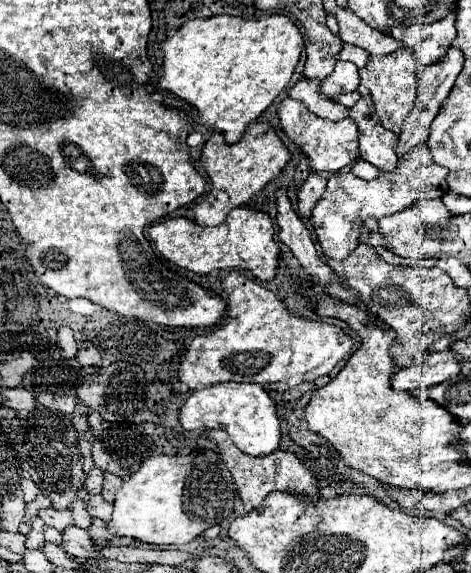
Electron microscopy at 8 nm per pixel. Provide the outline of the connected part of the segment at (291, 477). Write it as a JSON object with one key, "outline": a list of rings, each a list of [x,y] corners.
{"outline":[[[206,430],[204,436],[208,440],[214,440],[218,444],[220,450],[220,458],[224,460],[226,468],[232,472],[236,490],[240,494],[240,500],[246,508],[254,508],[254,510],[262,510],[264,508],[264,500],[270,492],[288,492],[288,494],[296,494],[296,496],[304,496],[308,500],[318,498],[318,484],[314,474],[306,468],[306,462],[298,460],[294,454],[290,452],[282,452],[276,450],[270,456],[262,456],[262,458],[254,458],[248,456],[244,452],[240,452],[234,442],[230,440],[230,436],[226,436],[226,432],[222,430]]]}

